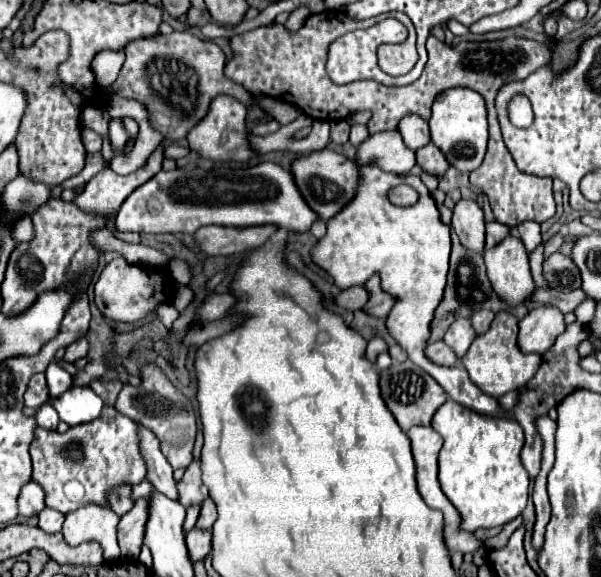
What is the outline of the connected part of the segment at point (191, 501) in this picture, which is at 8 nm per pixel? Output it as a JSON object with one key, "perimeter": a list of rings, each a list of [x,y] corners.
{"perimeter":[[[192,462],[182,480],[176,484],[178,486],[178,500],[184,508],[190,506],[202,506],[202,502],[208,498],[208,488],[200,480],[200,462]]]}

